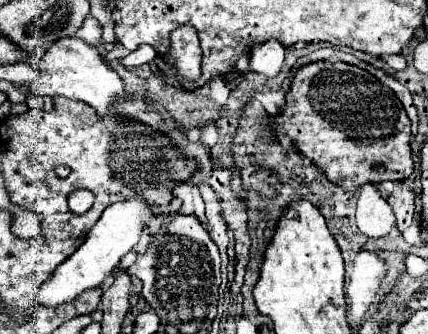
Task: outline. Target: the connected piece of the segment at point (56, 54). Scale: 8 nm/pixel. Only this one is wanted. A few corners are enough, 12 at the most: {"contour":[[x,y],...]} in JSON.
{"contour":[[63,37],[35,65],[37,96],[99,115],[125,83],[97,49]]}

